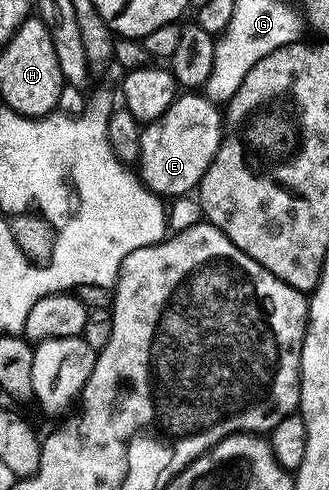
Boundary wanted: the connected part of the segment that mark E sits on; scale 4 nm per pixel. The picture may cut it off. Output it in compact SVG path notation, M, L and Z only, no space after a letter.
M183 92L157 120L141 130L137 173L148 190L167 200L187 196L198 187L223 139L223 119L212 99L199 92Z

